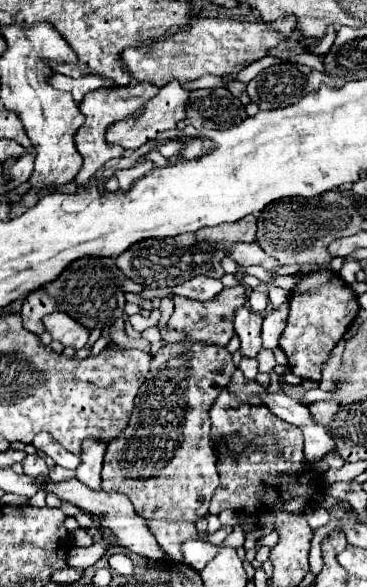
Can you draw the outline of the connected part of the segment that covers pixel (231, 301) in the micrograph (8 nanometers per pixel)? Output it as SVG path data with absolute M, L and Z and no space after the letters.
M243 284L219 292L213 300L209 302L197 302L189 300L183 296L175 296L175 312L169 318L169 328L183 330L185 340L197 340L197 342L207 342L207 344L217 344L217 346L227 346L227 342L233 336L233 314L239 306L243 306L247 300L247 288Z

